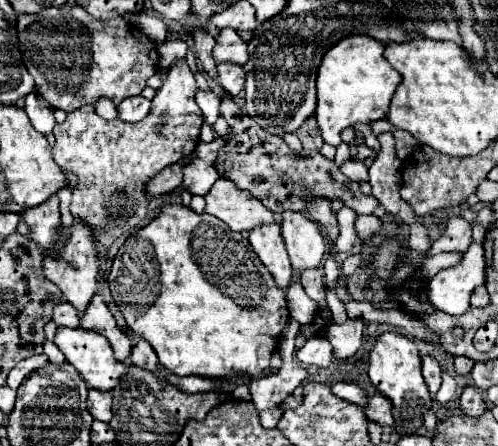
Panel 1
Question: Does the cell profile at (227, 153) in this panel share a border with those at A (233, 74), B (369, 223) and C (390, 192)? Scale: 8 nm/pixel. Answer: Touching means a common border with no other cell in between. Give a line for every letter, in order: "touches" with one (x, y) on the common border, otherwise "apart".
A: touches (229, 95)
B: touches (365, 213)
C: touches (377, 199)

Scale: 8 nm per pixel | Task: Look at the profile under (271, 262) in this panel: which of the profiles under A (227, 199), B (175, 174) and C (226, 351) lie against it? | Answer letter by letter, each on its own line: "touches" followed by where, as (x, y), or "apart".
A: touches (264, 225)
B: apart
C: touches (275, 285)

